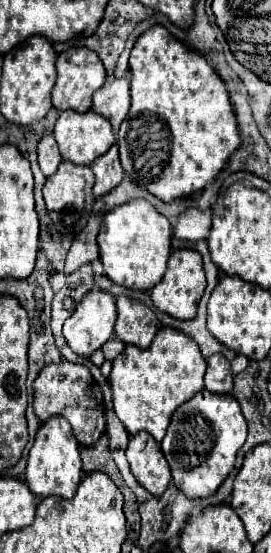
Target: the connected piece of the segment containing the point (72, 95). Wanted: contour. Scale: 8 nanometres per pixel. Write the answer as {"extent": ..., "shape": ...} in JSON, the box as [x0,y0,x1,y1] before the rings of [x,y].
{"extent":[52,46,106,112],"shape":[[[72,46],[66,52],[58,54],[56,60],[56,70],[58,70],[58,78],[56,78],[56,86],[52,90],[52,102],[58,110],[76,110],[76,112],[86,112],[92,106],[92,94],[102,88],[104,80],[106,80],[106,70],[104,64],[100,62],[98,54],[80,46]]]}

